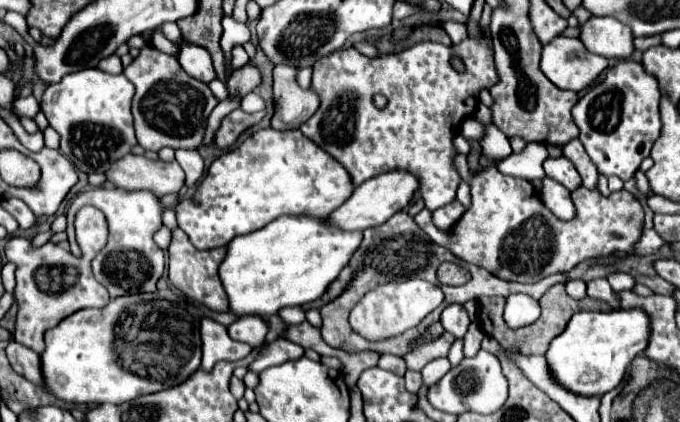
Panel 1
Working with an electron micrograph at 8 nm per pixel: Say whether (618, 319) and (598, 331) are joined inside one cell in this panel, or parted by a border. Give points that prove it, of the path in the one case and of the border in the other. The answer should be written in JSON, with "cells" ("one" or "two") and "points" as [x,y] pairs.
{"cells":"one","points":[[611,331]]}

